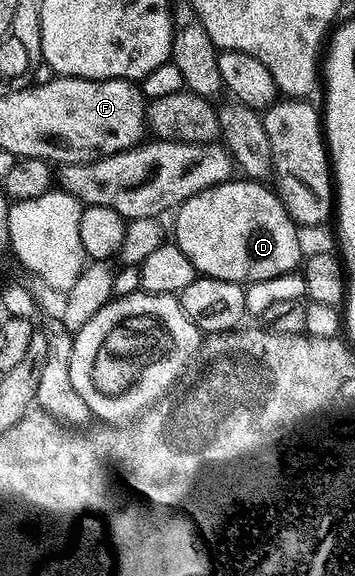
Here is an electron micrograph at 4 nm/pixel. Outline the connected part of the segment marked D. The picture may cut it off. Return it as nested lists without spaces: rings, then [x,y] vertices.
[[[233,178],[226,184],[215,184],[190,198],[175,209],[175,244],[190,258],[197,273],[210,278],[222,278],[226,282],[249,285],[266,278],[278,278],[278,274],[297,271],[301,263],[298,225],[284,208],[279,195],[268,189],[269,185],[247,178]]]

